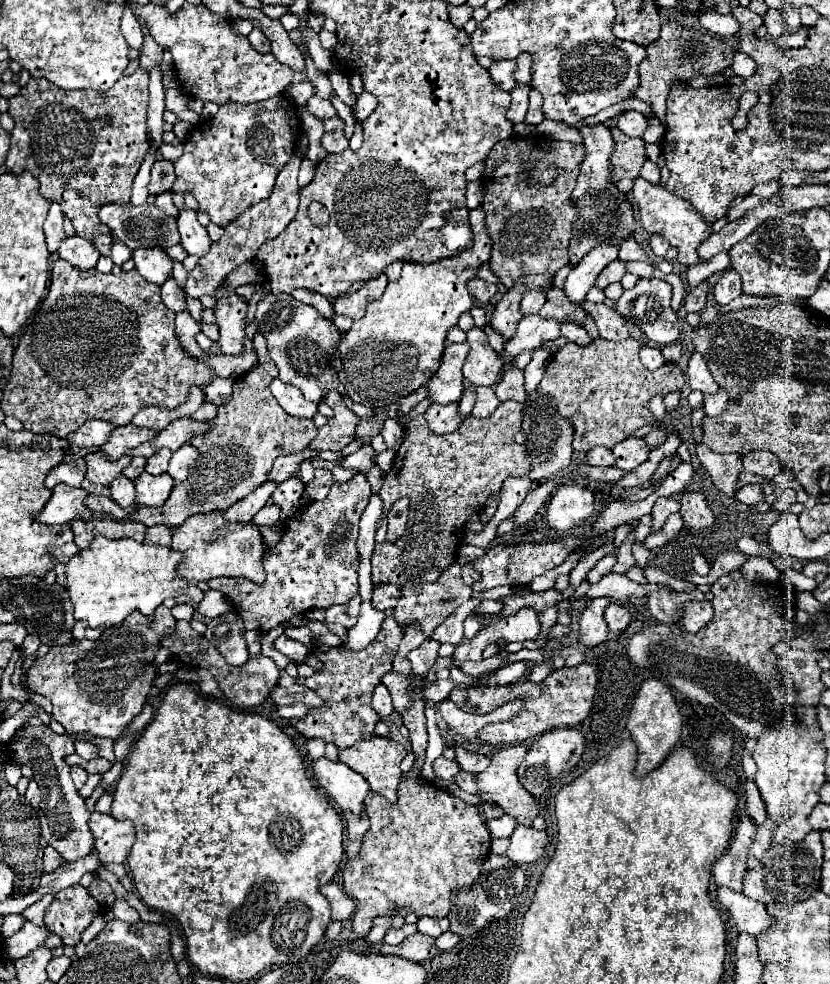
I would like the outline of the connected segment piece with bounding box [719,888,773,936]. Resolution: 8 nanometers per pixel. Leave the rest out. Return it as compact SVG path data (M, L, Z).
M719 888L719 902L731 912L739 932L759 936L773 924L773 918L767 914L765 906L753 898L747 898L743 892Z

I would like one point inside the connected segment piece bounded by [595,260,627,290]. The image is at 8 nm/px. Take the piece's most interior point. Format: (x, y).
(613, 272)

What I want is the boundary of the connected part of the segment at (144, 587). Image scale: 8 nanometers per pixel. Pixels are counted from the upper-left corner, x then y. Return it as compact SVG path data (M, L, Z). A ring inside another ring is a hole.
M95 536L91 548L75 554L67 564L67 592L71 602L75 604L75 620L85 620L91 628L99 628L119 624L135 610L139 610L143 616L153 616L155 608L169 596L169 592L185 592L189 588L187 580L177 574L177 566L181 564L181 560L183 554L165 546L147 546L131 538L109 540L103 536Z

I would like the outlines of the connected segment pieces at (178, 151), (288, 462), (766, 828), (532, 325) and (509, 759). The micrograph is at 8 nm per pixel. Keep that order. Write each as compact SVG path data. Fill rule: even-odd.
M171 142L171 144L161 144L161 148L159 148L161 152L163 152L163 158L165 160L177 160L181 154L183 154L183 142Z
M305 448L305 450L297 452L297 454L277 458L277 460L275 460L275 464L273 464L273 470L271 470L271 474L269 474L269 480L273 480L273 482L285 482L285 480L289 480L289 478L299 470L301 462L317 458L317 456L319 456L319 452L321 452L321 450Z
M767 818L761 826L757 826L757 834L753 838L753 844L749 848L749 860L747 866L749 868L757 868L763 854L771 848L771 836L775 832L775 824L771 824L771 818Z
M525 316L517 332L511 340L505 342L505 352L509 356L519 356L521 352L531 352L539 348L547 340L555 340L561 336L559 328L569 320L555 320L555 318L541 318L541 316Z
M509 746L509 748L503 748L503 750L499 750L499 752L493 754L491 766L485 772L471 774L471 772L463 772L461 770L459 776L455 776L455 782L459 784L461 790L479 796L483 802L493 802L493 804L501 806L519 824L531 826L533 818L539 814L539 808L537 808L535 798L521 786L521 782L517 778L517 766L523 762L523 756L525 754L527 754L527 746Z

